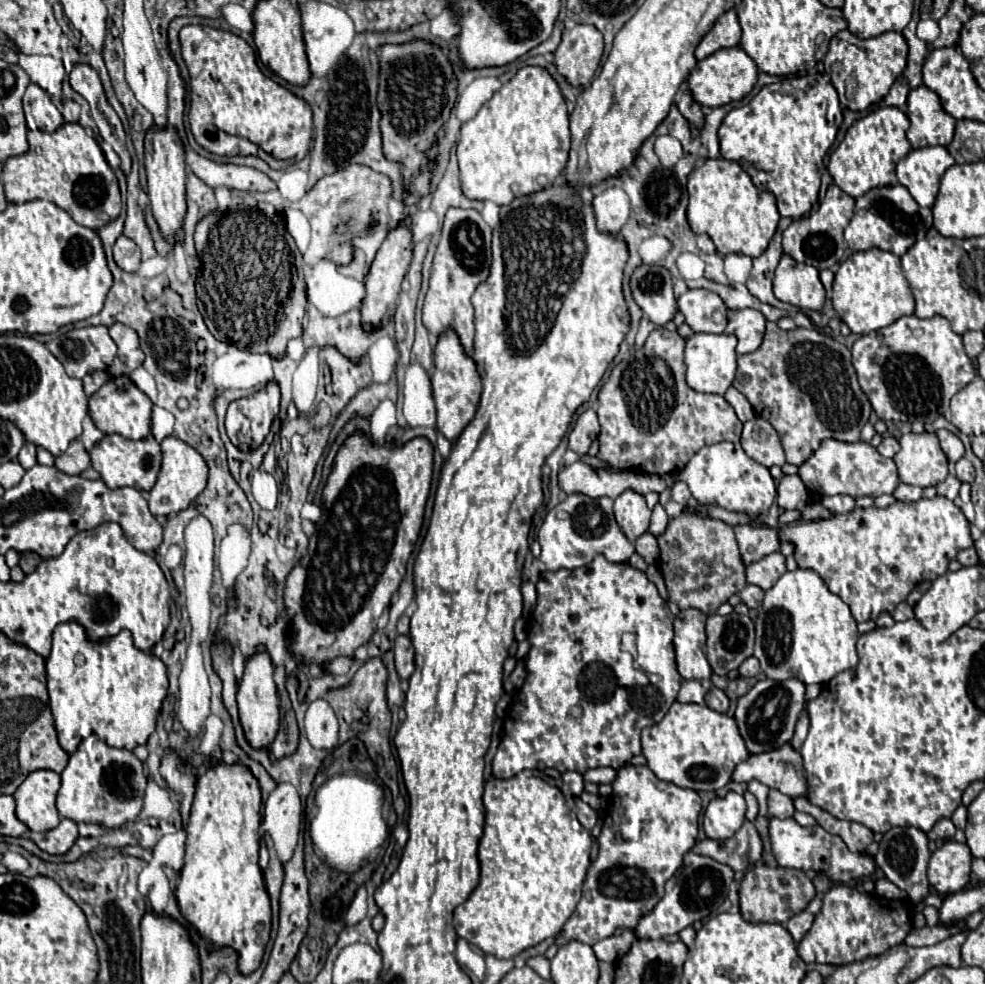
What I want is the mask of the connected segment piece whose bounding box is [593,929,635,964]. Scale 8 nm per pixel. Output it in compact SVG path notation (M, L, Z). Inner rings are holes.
M625 929L621 935L613 935L593 945L593 951L599 961L615 964L629 951L633 943L633 931ZM605 949L605 951L603 951ZM617 958L617 961L615 961Z

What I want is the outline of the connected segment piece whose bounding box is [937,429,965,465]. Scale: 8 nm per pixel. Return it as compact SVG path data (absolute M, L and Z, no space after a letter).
M945 429L937 431L937 437L939 437L941 449L943 449L943 453L947 455L949 463L951 463L951 465L955 465L955 463L963 457L963 453L965 453L965 447L963 447L961 439L959 439L957 435L953 435L953 433L949 433L949 431L945 431Z

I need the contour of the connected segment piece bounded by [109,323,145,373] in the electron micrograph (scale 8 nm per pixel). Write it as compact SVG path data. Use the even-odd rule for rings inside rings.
M113 323L109 327L109 335L111 335L111 339L115 341L115 345L119 349L117 355L119 355L121 363L125 365L125 373L131 373L133 369L143 365L145 353L139 347L139 337L131 327L121 325L121 323Z

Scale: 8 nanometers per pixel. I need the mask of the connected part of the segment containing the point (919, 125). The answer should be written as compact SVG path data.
M925 85L911 89L907 99L907 117L911 127L907 139L913 149L941 145L947 147L955 133L955 119L943 111L937 95Z

